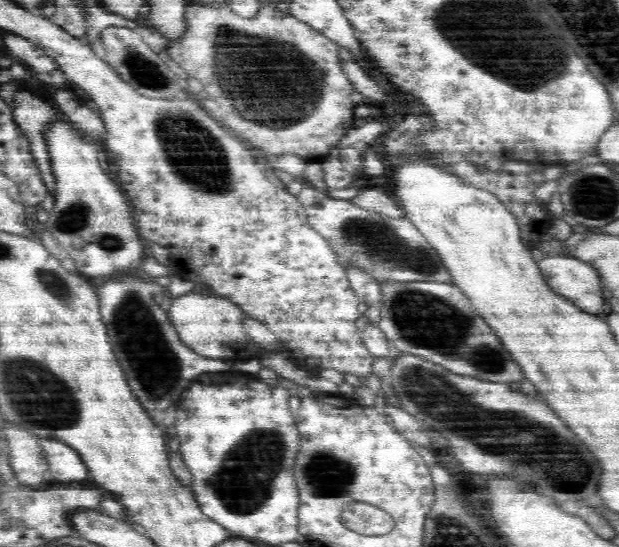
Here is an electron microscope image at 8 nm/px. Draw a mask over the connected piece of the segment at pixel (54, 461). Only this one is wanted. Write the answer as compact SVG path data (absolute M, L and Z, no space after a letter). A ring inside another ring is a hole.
M39 439L43 455L47 458L48 476L52 480L67 482L81 481L89 477L88 468L79 457L79 453L63 440Z

